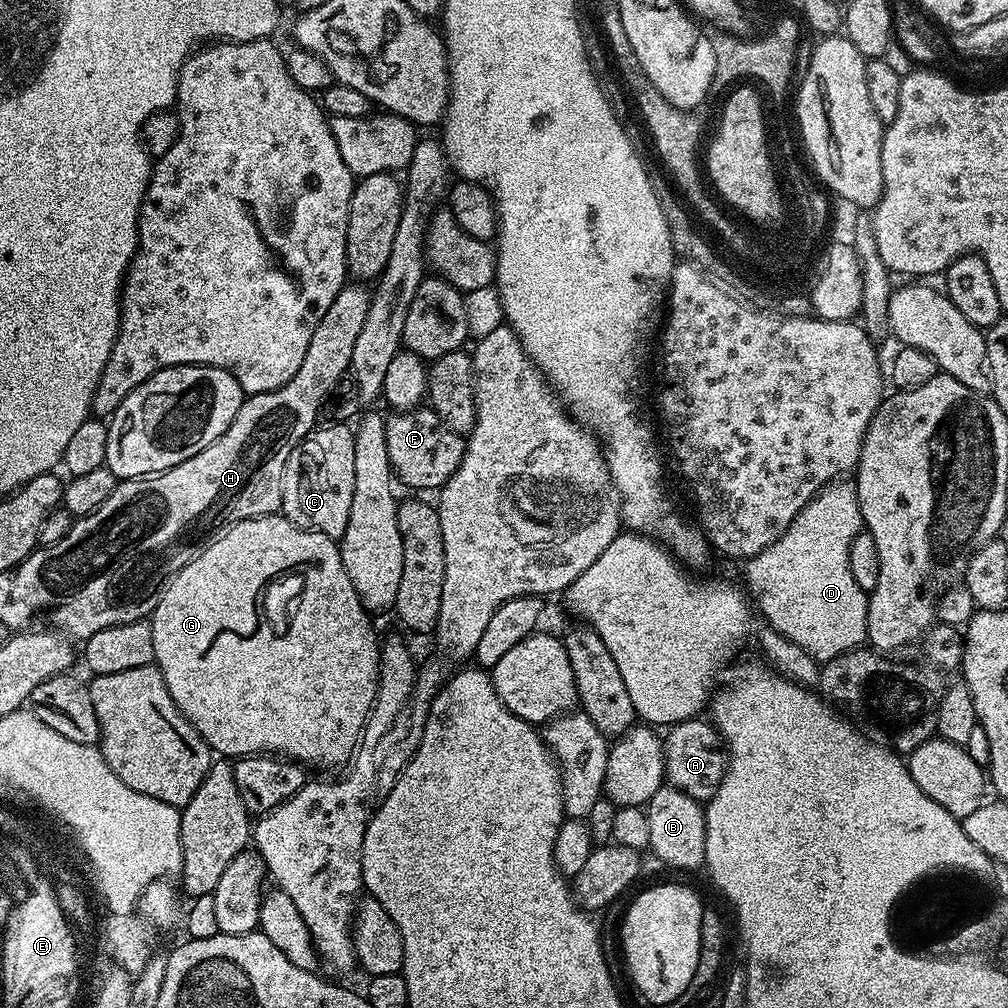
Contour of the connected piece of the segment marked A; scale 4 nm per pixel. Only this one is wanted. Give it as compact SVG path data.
M704 718L683 720L671 725L663 733L662 739L664 741L665 781L671 787L685 792L690 798L701 802L711 800L728 768L728 754L715 724Z

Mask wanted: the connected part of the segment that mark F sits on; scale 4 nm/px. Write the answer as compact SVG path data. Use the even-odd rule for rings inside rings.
M404 410L387 421L385 430L389 462L395 475L412 488L439 490L451 479L464 461L466 440L461 433L452 432L431 410Z

